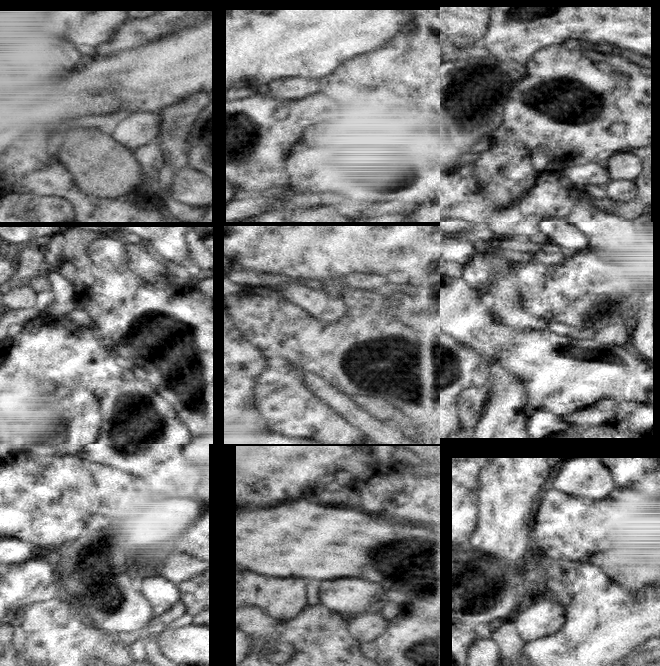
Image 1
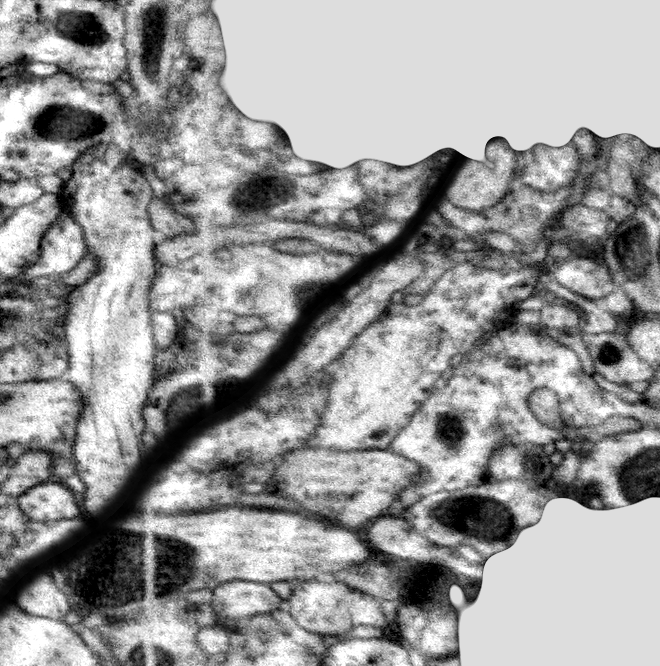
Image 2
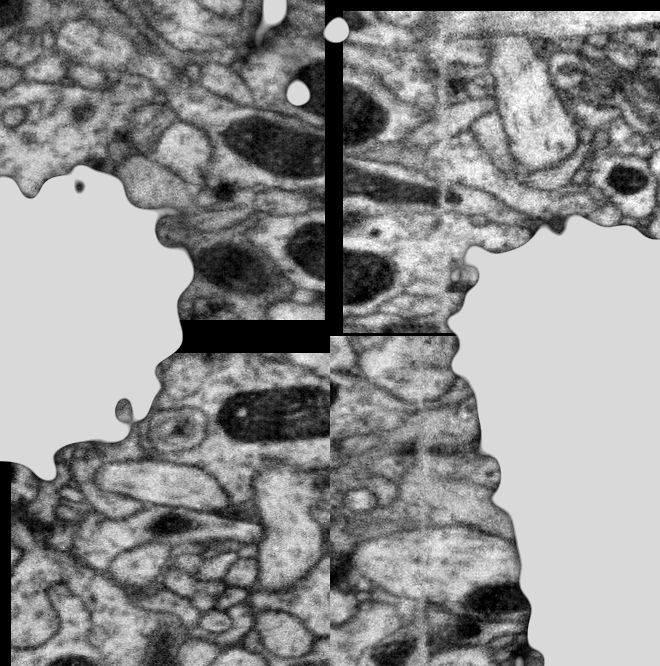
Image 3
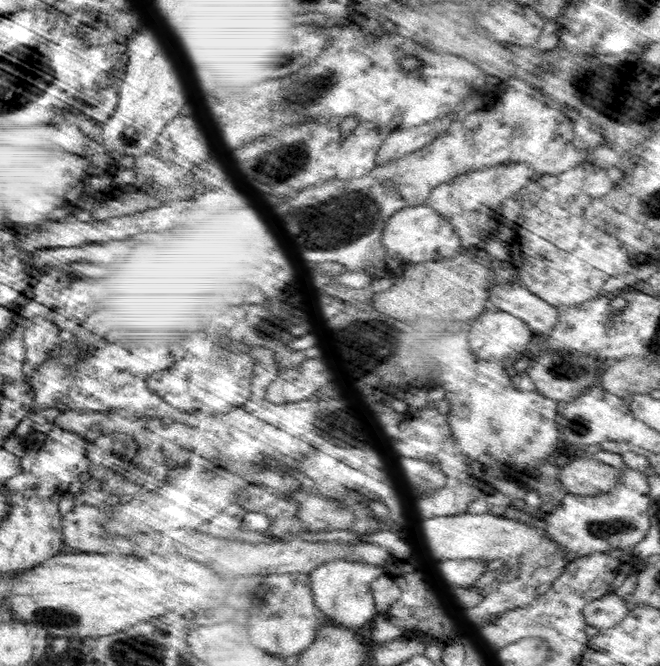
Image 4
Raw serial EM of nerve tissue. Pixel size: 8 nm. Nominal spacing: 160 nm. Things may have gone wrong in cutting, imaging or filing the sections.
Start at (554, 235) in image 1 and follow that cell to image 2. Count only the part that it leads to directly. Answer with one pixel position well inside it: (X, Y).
(62, 244)

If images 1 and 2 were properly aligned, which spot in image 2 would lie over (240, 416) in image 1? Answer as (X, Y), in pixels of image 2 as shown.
(352, 426)

